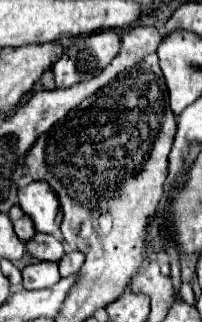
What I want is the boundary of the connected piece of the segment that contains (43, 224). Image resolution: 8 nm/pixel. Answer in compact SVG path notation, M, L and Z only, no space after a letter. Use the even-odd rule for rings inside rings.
M32 181L18 189L18 205L32 219L38 233L56 233L60 227L60 205L56 193L44 181Z

